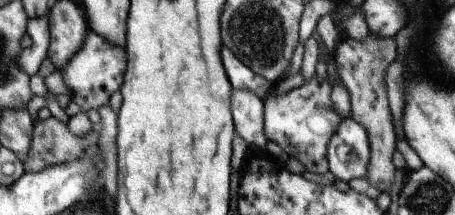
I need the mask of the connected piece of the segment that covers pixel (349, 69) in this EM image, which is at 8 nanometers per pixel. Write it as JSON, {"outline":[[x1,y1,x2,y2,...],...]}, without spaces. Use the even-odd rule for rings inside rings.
{"outline":[[369,35,365,41,358,42,348,37,343,45,338,45,336,54,332,53,331,55,334,55,339,78,351,97,349,117,364,127,369,137,371,156,367,163,365,178,375,188,389,193,390,187,394,185,394,175,396,175,397,170,393,162,394,150,397,149,397,137,394,131,392,112,388,106,384,74,387,67,398,55,394,38,380,39]]}

